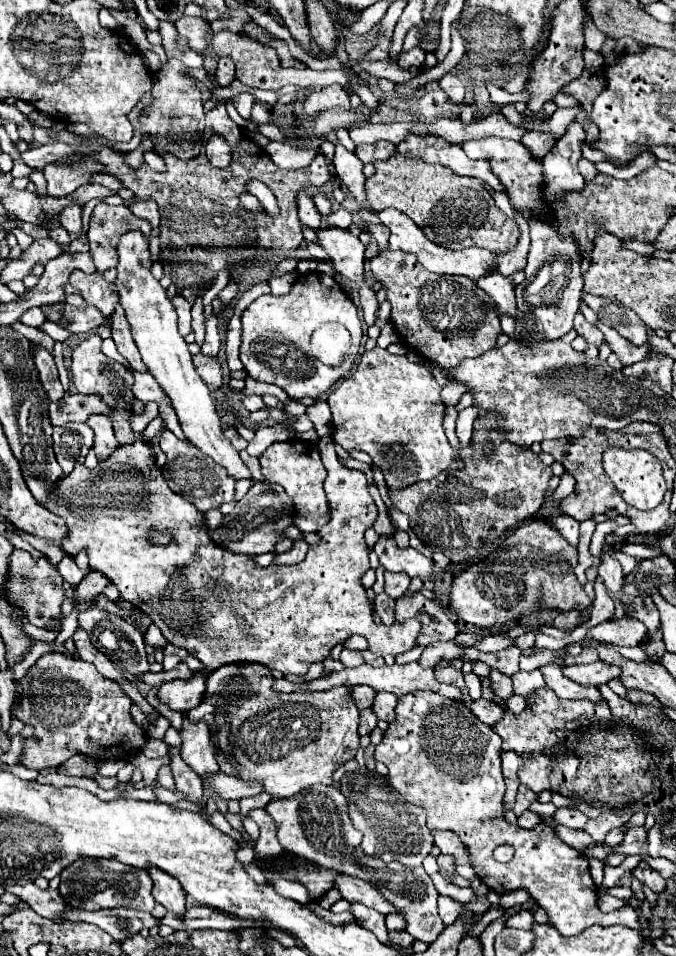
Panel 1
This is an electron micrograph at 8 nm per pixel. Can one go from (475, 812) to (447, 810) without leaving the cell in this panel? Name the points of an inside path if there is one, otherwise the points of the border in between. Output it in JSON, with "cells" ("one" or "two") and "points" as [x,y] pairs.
{"cells":"one","points":[[461,811]]}

